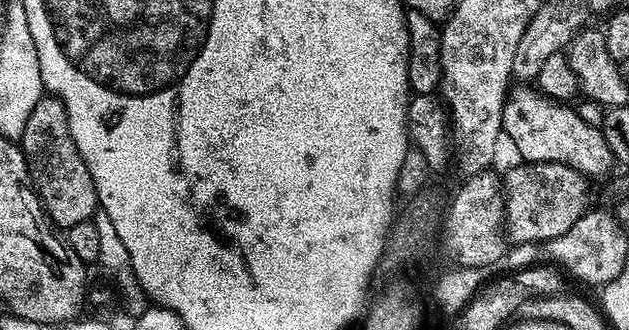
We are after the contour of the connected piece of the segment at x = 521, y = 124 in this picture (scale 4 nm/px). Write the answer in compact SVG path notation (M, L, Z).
M523 84L520 90L512 89L510 93L507 95L507 103L503 105L503 132L508 133L510 139L517 144L518 151L520 152L520 156L524 163L532 163L532 162L557 162L563 165L568 165L573 169L579 170L586 176L592 176L592 174L603 174L606 172L610 166L613 166L613 159L611 156L611 149L609 148L609 144L605 144L605 136L603 135L602 129L600 127L594 126L593 124L585 124L585 120L581 120L581 116L579 115L578 109L569 107L570 105L564 104L562 101L553 99L548 97L546 94L540 92L538 89L532 88L530 90L530 85Z

